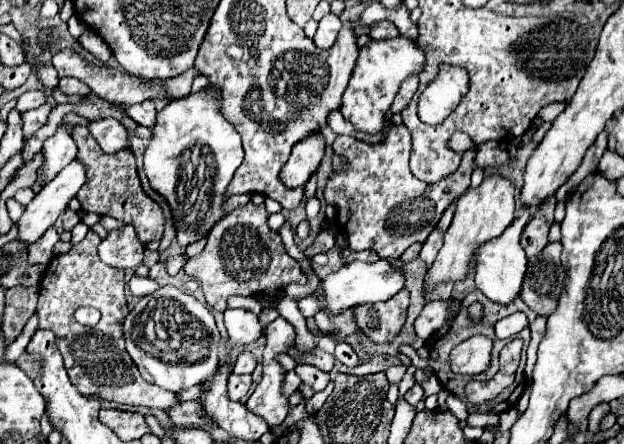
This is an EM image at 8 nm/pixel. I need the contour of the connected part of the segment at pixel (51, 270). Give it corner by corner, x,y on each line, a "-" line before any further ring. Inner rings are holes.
89,230
87,236
71,248
71,252
59,254
49,262
39,290
39,306
37,306
39,328
55,332
57,346
65,360
69,378
81,394
101,396
105,400
115,400
121,404
169,410
181,404
179,396
161,386
147,384
125,350
121,322
125,320
125,314
129,314
129,310
123,292
125,290
123,270
101,262
97,254
99,242
101,242
99,234
-
81,306
99,308
101,322
95,328
83,326
75,320
73,314

